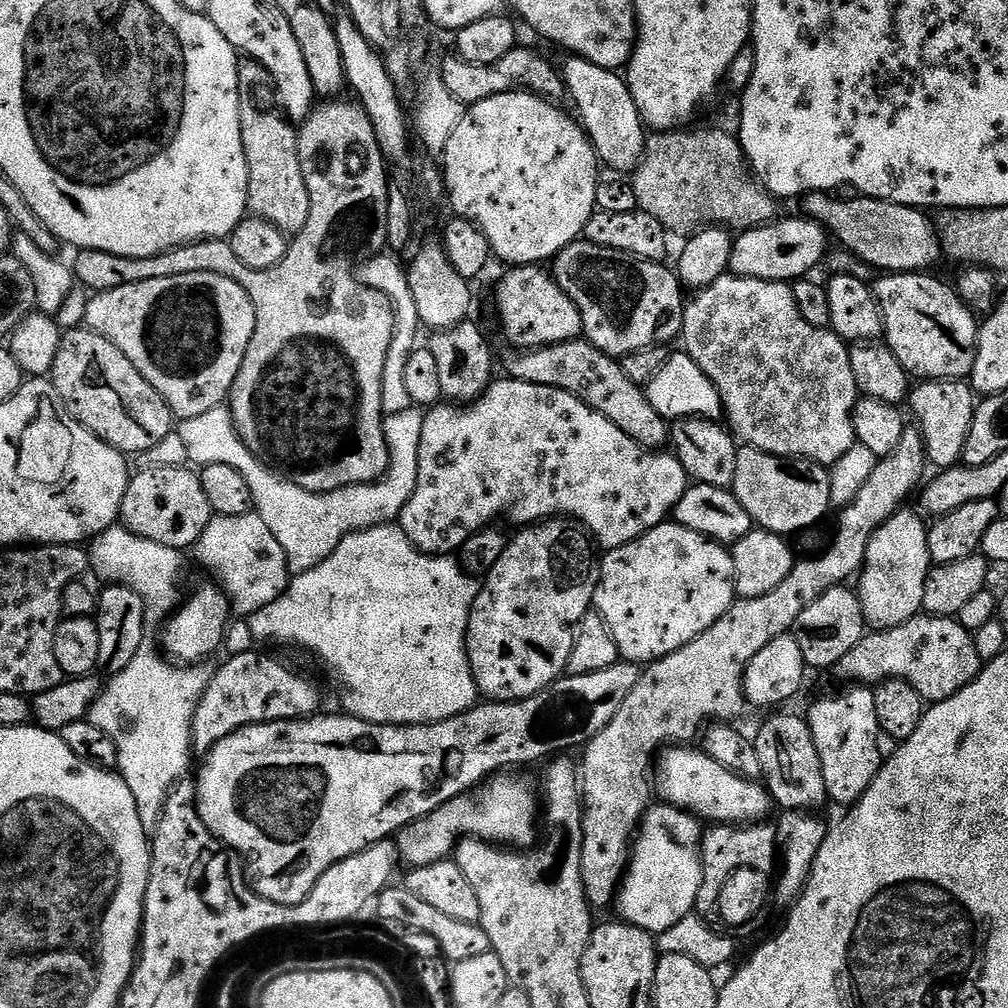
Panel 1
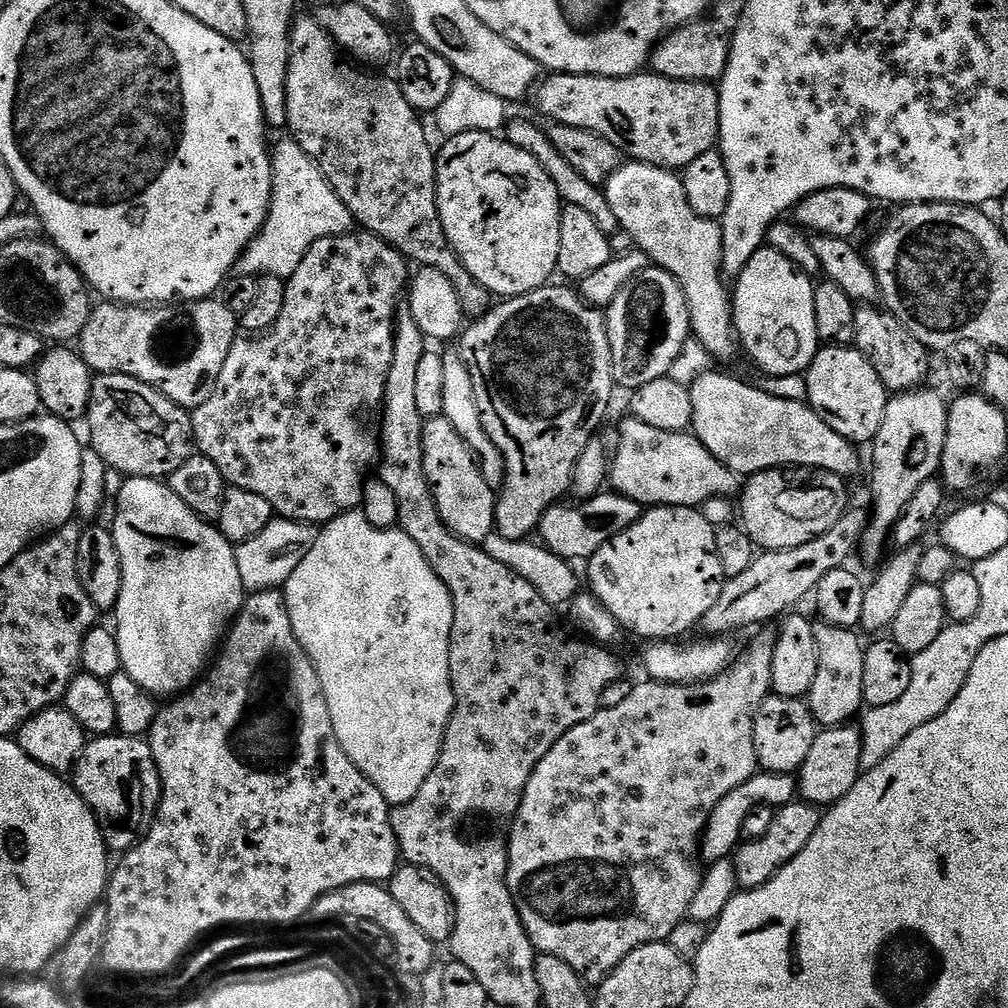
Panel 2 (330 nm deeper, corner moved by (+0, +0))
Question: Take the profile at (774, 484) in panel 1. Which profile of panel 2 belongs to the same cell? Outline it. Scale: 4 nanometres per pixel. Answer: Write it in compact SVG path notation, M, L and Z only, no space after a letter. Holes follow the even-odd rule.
M771 468L768 472L757 472L756 475L747 477L742 491L738 496L738 516L742 527L747 532L752 543L757 549L777 552L790 550L794 546L802 546L830 530L848 511L848 488L845 477L835 476L821 468Z

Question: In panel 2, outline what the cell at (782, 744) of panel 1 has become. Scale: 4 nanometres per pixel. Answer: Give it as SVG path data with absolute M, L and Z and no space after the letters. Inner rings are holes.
M769 694L762 702L754 722L754 750L756 763L765 772L781 774L799 773L802 762L818 733L818 725L803 699L795 700L785 696Z

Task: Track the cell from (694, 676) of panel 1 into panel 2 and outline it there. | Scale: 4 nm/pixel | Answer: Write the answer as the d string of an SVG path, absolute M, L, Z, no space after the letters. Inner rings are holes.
M761 627L755 633L757 636L749 642L748 649L741 656L739 653L724 671L710 680L701 680L698 684L664 684L661 680L648 678L645 679L645 684L633 683L630 694L618 702L618 706L601 708L594 714L594 718L562 734L550 754L538 762L534 774L530 774L520 809L511 821L512 833L506 836L508 889L522 918L522 926L532 939L537 953L562 958L562 962L569 964L585 981L599 982L619 966L626 954L638 946L667 941L674 928L689 919L690 902L694 902L694 894L698 894L702 879L698 849L702 844L704 827L708 825L708 819L712 817L718 802L722 802L722 798L726 798L734 786L742 786L742 782L749 780L758 771L754 750L754 722L762 702L772 692L776 633L775 627Z

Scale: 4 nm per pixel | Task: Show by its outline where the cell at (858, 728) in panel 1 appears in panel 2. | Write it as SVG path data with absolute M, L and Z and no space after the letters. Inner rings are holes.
M823 622L815 625L818 642L818 674L810 686L806 703L817 725L832 728L847 725L856 711L865 707L862 694L862 666L864 665L865 641L860 641L851 628L839 628Z

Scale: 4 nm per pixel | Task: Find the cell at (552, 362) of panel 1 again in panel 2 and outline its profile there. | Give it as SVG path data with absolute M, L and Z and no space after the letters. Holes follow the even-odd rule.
M297 15L292 22L286 74L287 135L296 140L298 146L302 146L302 150L306 150L308 157L320 167L334 194L342 198L353 221L363 231L373 232L391 248L397 248L404 257L413 261L416 259L417 265L442 270L442 274L454 282L454 290L458 290L458 300L462 302L465 317L479 318L490 307L490 294L475 280L470 270L462 266L458 254L446 238L446 230L442 230L436 197L437 153L434 144L432 148L428 141L428 132L420 121L423 120L421 113L406 102L406 94L402 94L399 83L391 75L375 76L372 72L375 71L365 70L345 59L336 41L315 15Z

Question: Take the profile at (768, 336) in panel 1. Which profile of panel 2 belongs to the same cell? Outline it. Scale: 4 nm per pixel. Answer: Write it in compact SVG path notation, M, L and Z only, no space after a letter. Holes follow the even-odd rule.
M639 162L621 163L620 169L603 184L602 191L606 202L610 202L610 210L614 210L617 225L629 236L635 247L641 248L648 255L655 267L666 270L682 286L684 297L688 303L688 313L692 323L691 335L716 360L732 360L738 356L736 339L736 323L732 320L732 292L724 283L726 277L722 260L722 230L719 223L710 218L702 218L694 214L694 206L686 200L683 179L673 169L662 168L658 164L642 164Z

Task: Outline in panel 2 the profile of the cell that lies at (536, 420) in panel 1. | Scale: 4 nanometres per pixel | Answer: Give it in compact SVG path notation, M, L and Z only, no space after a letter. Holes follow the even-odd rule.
M627 418L620 424L620 441L614 444L614 455L610 460L610 488L620 492L626 498L634 498L634 502L645 506L663 506L665 508L694 508L710 498L732 498L741 491L742 480L735 472L731 472L725 464L718 462L706 446L688 432L667 432L654 426L646 426L646 422L635 418Z

